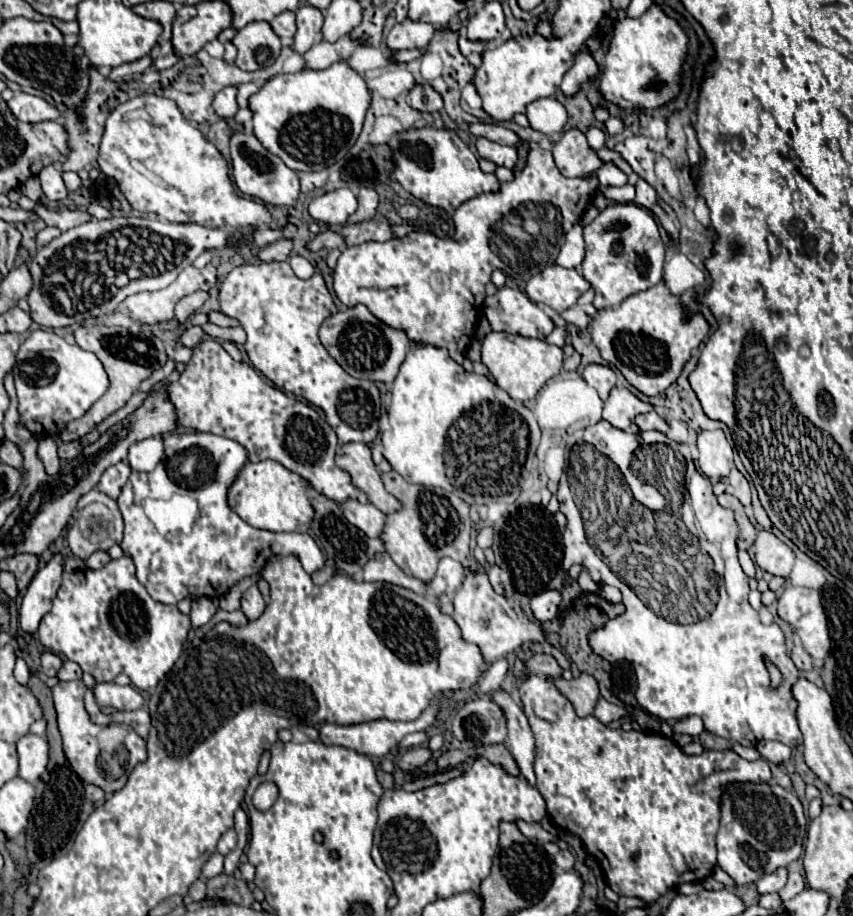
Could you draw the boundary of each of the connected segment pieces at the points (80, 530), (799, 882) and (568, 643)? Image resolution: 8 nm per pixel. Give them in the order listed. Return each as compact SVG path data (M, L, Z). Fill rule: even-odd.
M94 488L80 498L78 508L74 510L74 522L72 522L72 528L68 530L68 544L74 556L86 560L96 550L110 550L114 544L118 544L122 540L122 530L124 530L122 514L118 510L116 500L108 498L106 494Z
M790 868L788 870L788 882L786 882L786 886L778 892L784 900L790 900L790 898L794 898L798 892L802 892L806 888L806 882L804 882L804 876L798 872L798 870L794 870L794 868Z
M582 594L580 598L574 600L572 608L570 608L568 614L564 616L564 620L562 620L562 630L560 630L560 644L562 644L564 652L566 652L566 656L572 658L572 662L578 666L580 672L586 672L586 674L594 676L594 678L598 680L598 684L600 684L600 694L602 694L608 702L618 704L618 706L624 706L624 702L618 700L618 698L612 694L610 662L606 662L604 658L596 656L596 654L590 650L590 646L588 646L588 634L590 634L594 628L604 626L604 622L606 622L608 618L614 618L614 616L618 616L618 614L622 614L622 612L624 612L624 604L622 604L622 602L610 604L610 602L606 602L600 594Z

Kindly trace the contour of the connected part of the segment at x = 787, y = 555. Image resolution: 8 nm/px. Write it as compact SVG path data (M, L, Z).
M766 530L758 532L756 542L752 546L752 554L754 554L754 562L764 572L770 572L782 578L790 574L794 564L794 552L782 540L778 540L774 534Z

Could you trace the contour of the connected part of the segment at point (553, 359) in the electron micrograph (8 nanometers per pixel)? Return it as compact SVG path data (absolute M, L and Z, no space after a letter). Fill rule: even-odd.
M490 332L482 342L482 362L488 366L496 384L510 394L512 400L534 400L538 390L552 376L562 372L562 348L550 346L544 340L522 338L520 335Z

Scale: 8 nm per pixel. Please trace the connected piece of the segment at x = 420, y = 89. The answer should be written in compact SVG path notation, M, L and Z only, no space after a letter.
M418 84L410 90L410 106L418 112L438 112L442 110L442 98L430 84Z

